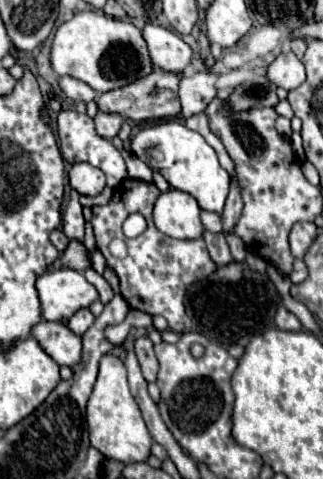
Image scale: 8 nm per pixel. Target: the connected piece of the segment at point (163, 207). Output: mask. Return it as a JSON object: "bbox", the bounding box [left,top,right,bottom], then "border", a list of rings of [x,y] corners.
{"bbox":[154,188,204,240],"border":[[[176,188],[158,196],[154,204],[154,224],[160,232],[178,240],[198,238],[204,232],[196,198]]]}

